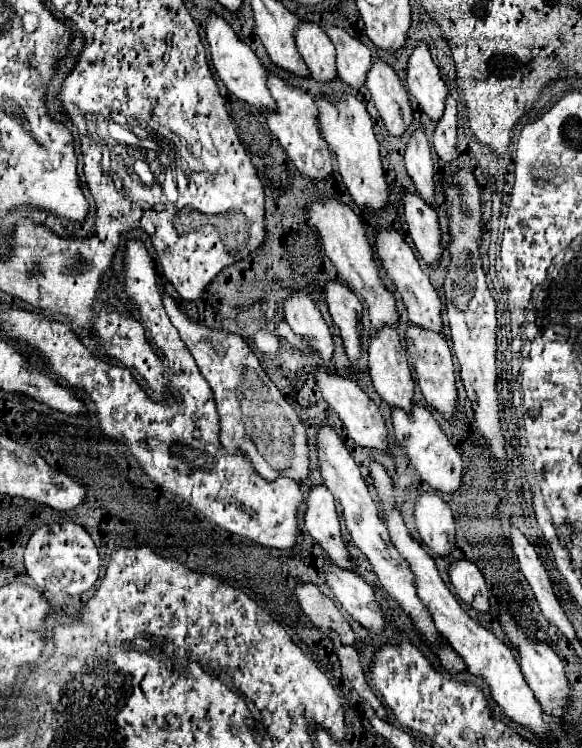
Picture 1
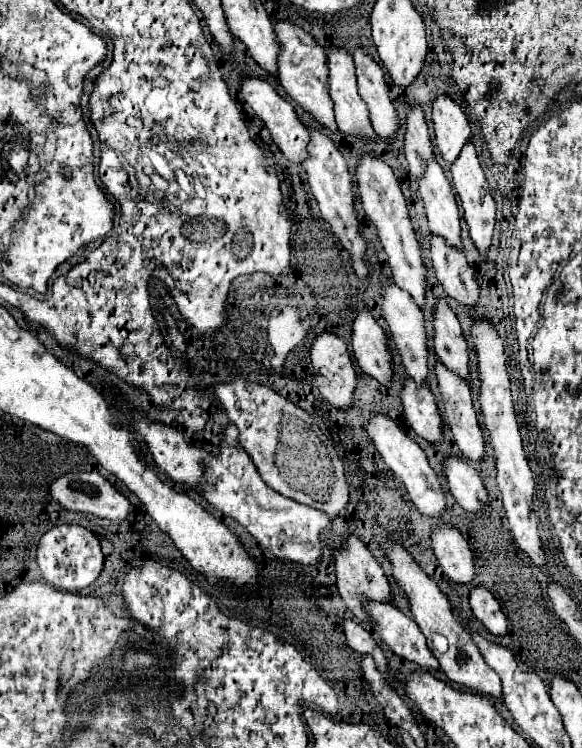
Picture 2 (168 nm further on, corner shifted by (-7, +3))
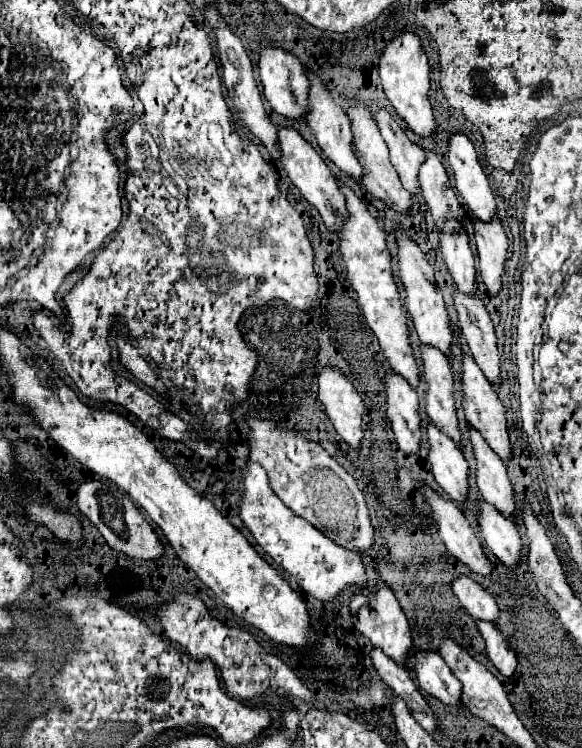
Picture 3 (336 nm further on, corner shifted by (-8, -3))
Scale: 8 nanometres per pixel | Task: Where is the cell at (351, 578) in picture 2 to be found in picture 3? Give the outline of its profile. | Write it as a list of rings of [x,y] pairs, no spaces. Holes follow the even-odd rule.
[[[384,582],[378,584],[378,592],[372,598],[362,596],[362,594],[352,596],[350,612],[354,614],[356,628],[372,642],[372,646],[380,648],[386,656],[390,656],[398,664],[404,664],[408,660],[408,654],[412,652],[412,632],[398,600],[394,598],[392,590]]]

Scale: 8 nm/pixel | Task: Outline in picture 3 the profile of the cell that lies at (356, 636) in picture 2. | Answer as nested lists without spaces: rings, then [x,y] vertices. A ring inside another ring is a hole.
[[[378,648],[372,650],[372,662],[380,674],[380,678],[406,702],[408,710],[414,712],[412,716],[424,726],[426,732],[436,732],[438,724],[436,724],[436,716],[432,712],[432,708],[428,706],[428,702],[424,700],[424,696],[420,694],[420,690],[416,688],[410,670],[406,666],[396,664],[394,660],[390,660],[388,656],[384,656],[384,652],[380,652]]]

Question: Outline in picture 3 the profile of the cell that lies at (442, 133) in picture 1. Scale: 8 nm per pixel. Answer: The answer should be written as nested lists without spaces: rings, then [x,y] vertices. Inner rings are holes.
[[[500,220],[474,222],[474,236],[478,248],[480,276],[490,294],[498,294],[502,288],[502,272],[508,254],[508,238]]]

